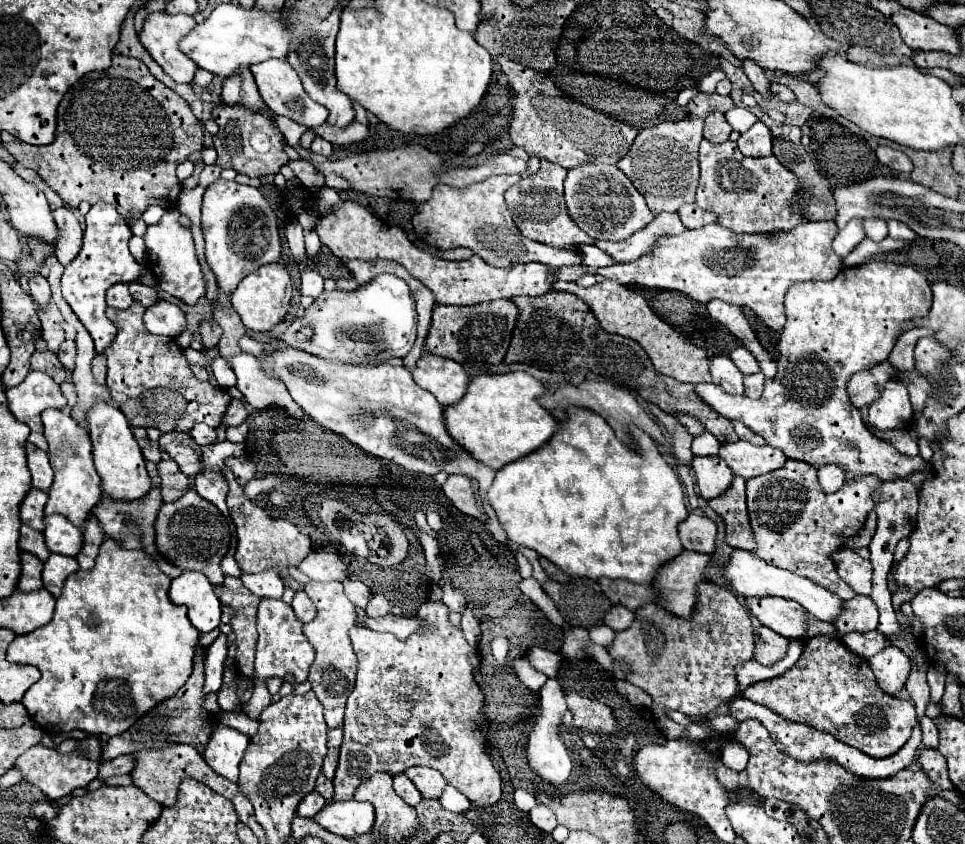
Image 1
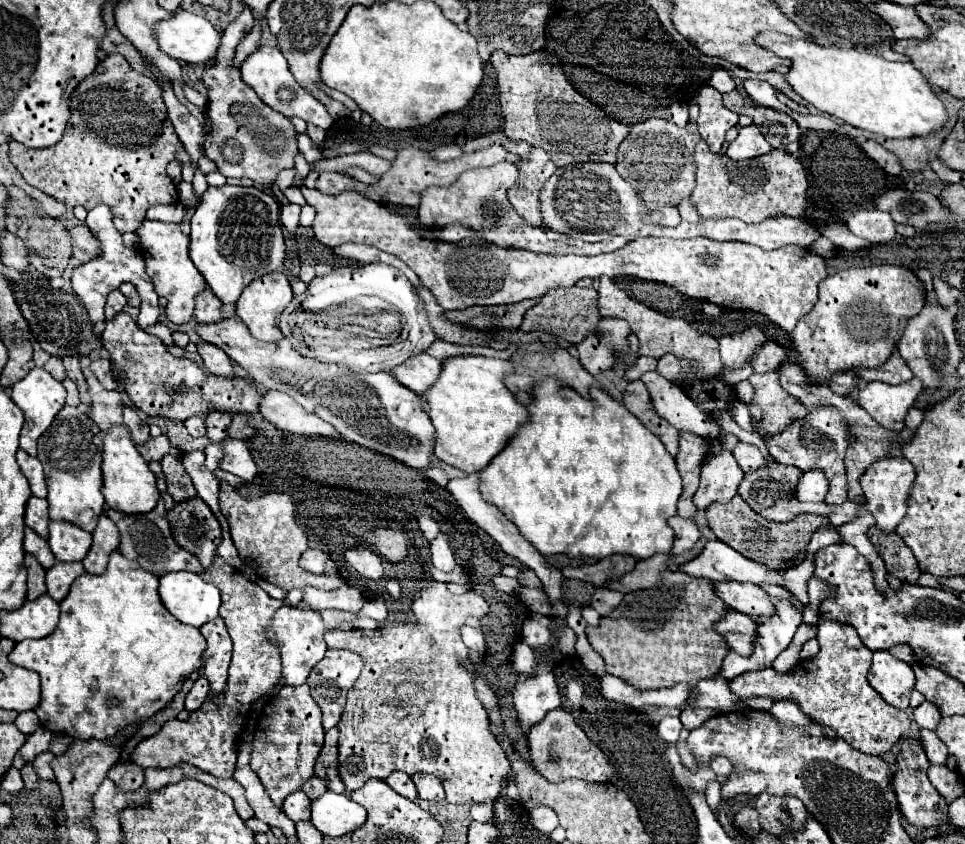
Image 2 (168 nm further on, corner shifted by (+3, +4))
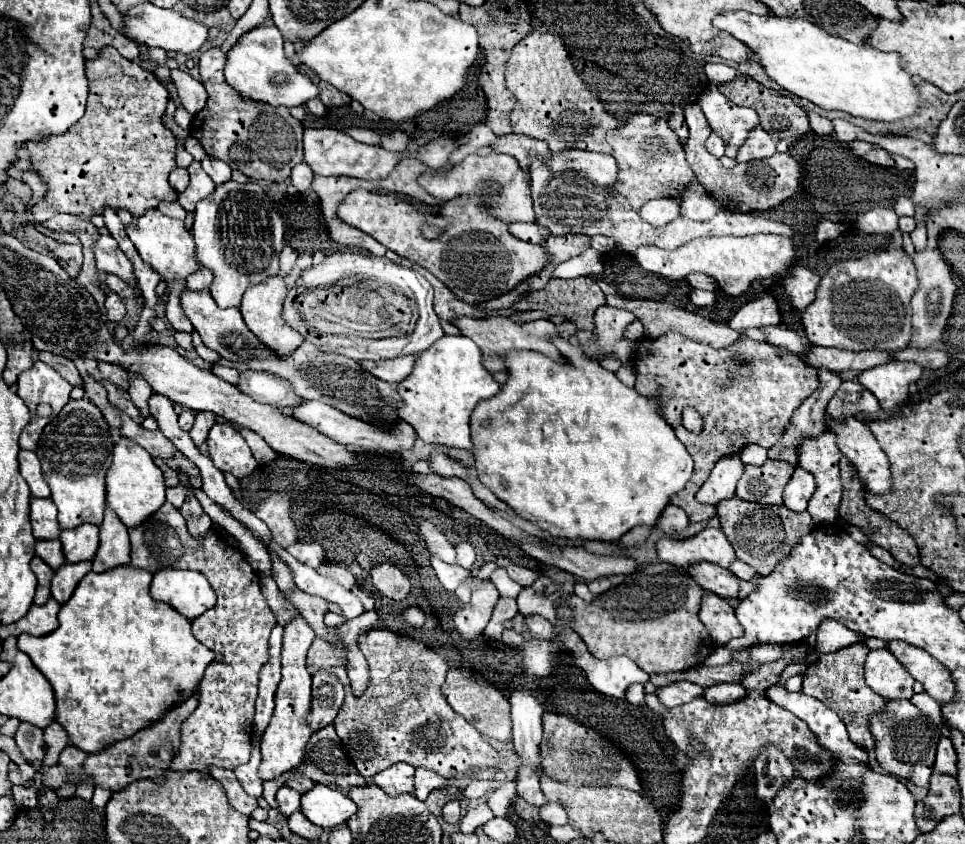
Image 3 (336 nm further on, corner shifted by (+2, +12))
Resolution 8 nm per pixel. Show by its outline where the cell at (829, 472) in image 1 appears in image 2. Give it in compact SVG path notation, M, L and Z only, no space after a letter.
M803 472L795 488L795 498L799 502L823 502L829 482L823 472Z

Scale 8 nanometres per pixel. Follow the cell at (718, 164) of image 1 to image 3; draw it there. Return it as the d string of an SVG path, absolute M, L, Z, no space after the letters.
M688 104L684 108L686 122L690 128L690 136L684 144L688 164L696 176L696 180L706 188L706 192L718 200L726 210L734 212L756 212L756 210L770 210L778 206L780 202L792 198L798 192L800 186L800 164L788 154L788 152L776 152L770 158L764 160L752 160L746 164L736 164L734 168L724 168L722 162L712 156L704 142L710 136L710 126L706 122L704 112L698 104Z

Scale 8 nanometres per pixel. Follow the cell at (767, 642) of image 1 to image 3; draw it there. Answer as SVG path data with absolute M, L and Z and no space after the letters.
M706 594L700 608L700 620L708 628L710 636L718 646L724 646L730 638L744 636L740 622L736 620L736 612L726 598L716 594Z

